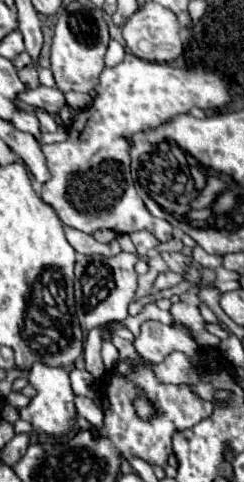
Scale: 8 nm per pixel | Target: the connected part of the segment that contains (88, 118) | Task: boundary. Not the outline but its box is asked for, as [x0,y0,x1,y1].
[41,53,227,241]

